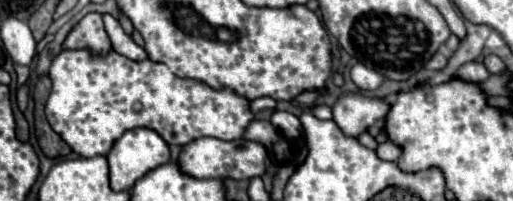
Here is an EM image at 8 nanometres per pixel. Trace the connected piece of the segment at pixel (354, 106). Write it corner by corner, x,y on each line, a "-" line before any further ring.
342,93
332,107
334,123
350,137
358,137
378,119
386,117
390,103
378,97
366,97
360,93

